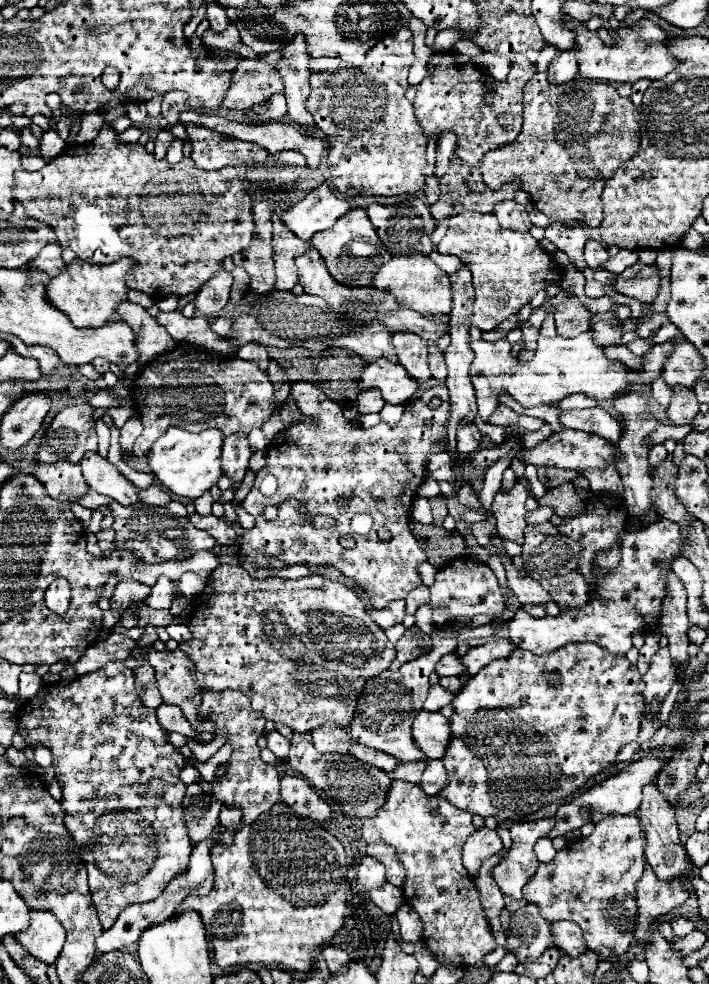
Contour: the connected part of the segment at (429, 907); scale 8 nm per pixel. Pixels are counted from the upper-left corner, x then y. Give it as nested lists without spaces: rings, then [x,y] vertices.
[[[401,780],[391,782],[385,804],[375,812],[375,816],[363,820],[365,842],[383,840],[385,844],[393,846],[399,854],[399,860],[403,862],[407,870],[403,892],[407,902],[417,910],[423,922],[423,940],[427,948],[435,954],[439,962],[447,962],[447,964],[455,964],[463,968],[469,968],[473,964],[483,964],[483,956],[497,948],[495,938],[489,930],[489,922],[483,916],[479,892],[471,876],[467,876],[461,864],[461,842],[465,842],[473,832],[475,832],[475,826],[473,826],[471,812],[455,808],[451,802],[447,802],[441,796],[427,796],[419,786],[411,782],[401,784]]]

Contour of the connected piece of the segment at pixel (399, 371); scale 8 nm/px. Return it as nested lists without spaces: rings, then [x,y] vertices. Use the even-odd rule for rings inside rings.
[[[375,360],[363,368],[359,378],[359,390],[377,388],[385,402],[389,404],[405,404],[419,388],[415,380],[407,378],[401,364],[391,364],[389,360]]]

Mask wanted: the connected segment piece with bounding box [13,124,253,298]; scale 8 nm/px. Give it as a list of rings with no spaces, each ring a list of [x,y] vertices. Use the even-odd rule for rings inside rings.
[[[105,124],[101,128],[101,132],[87,144],[81,146],[71,146],[65,148],[55,160],[51,160],[45,168],[41,168],[39,172],[27,172],[27,170],[17,170],[15,172],[15,180],[13,180],[13,200],[21,202],[25,208],[25,214],[43,222],[49,228],[57,230],[57,242],[61,248],[69,248],[75,252],[77,258],[87,260],[87,262],[95,262],[95,264],[109,264],[115,262],[123,256],[133,258],[137,264],[141,264],[141,280],[137,280],[137,290],[151,294],[153,298],[163,298],[163,296],[187,296],[187,294],[195,294],[203,282],[207,282],[207,278],[215,276],[215,272],[221,268],[223,258],[233,256],[235,252],[241,252],[243,248],[247,248],[247,244],[251,242],[253,236],[253,216],[251,216],[251,208],[253,208],[253,200],[249,194],[249,186],[247,182],[239,176],[239,172],[231,166],[215,170],[215,172],[197,172],[195,164],[191,158],[183,158],[177,166],[167,164],[167,160],[157,160],[153,158],[153,154],[145,152],[143,146],[135,144],[129,150],[129,144],[121,142],[117,138],[117,132]]]

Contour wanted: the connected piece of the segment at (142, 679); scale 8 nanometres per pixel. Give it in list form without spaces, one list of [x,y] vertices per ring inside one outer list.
[[[143,662],[137,670],[135,670],[135,688],[137,688],[137,694],[139,698],[143,700],[143,704],[151,710],[159,708],[163,704],[163,698],[159,694],[159,688],[157,688],[157,680],[155,680],[155,670]]]

